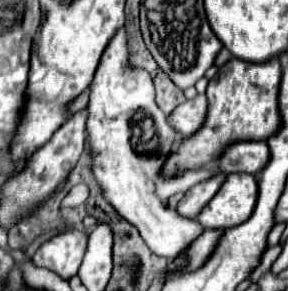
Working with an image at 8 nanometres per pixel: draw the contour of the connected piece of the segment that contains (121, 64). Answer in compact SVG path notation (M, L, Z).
M119 28L113 40L107 44L89 90L87 144L93 160L91 172L101 188L103 198L117 210L117 214L137 226L141 238L155 254L175 258L203 232L203 226L197 220L187 220L175 210L169 210L167 198L175 192L189 190L197 182L209 180L219 172L199 168L193 172L183 172L171 180L163 180L159 176L161 164L173 150L175 134L155 102L155 86L149 72L129 66L125 28Z

